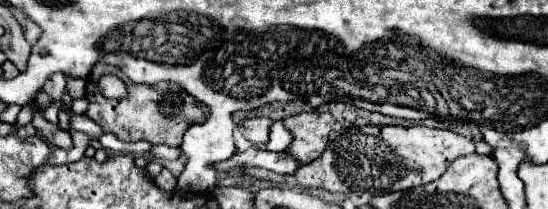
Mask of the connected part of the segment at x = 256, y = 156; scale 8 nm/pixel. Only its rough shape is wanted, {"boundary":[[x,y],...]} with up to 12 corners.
{"boundary":[[257,148],[237,152],[217,162],[215,170],[257,166],[281,176],[299,168],[287,152]]}

